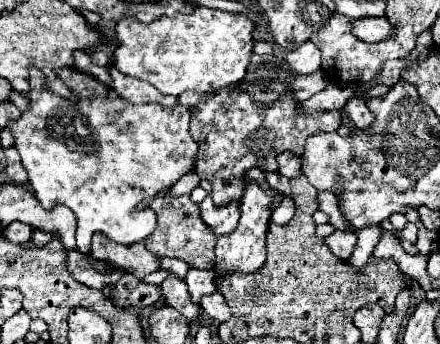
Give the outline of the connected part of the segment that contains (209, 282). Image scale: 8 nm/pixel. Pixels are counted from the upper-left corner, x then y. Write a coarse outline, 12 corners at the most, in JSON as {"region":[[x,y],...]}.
{"region":[[190,268],[186,286],[194,302],[216,292],[212,270]]}

